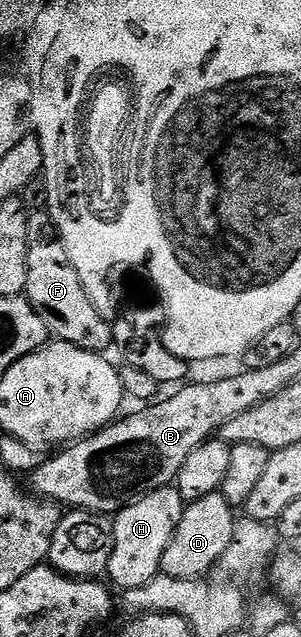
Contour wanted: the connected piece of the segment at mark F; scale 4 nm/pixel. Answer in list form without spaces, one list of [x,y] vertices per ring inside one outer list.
[[[47,210],[33,211],[28,217],[28,253],[26,262],[30,271],[26,273],[26,295],[34,310],[46,322],[49,333],[56,340],[65,340],[67,344],[78,346],[82,350],[90,350],[101,354],[107,353],[113,347],[112,326],[109,317],[99,312],[100,308],[95,300],[86,294],[86,286],[82,286],[82,278],[78,278],[78,270],[70,262],[66,254],[66,246],[60,240],[60,232],[52,221],[52,215]]]

